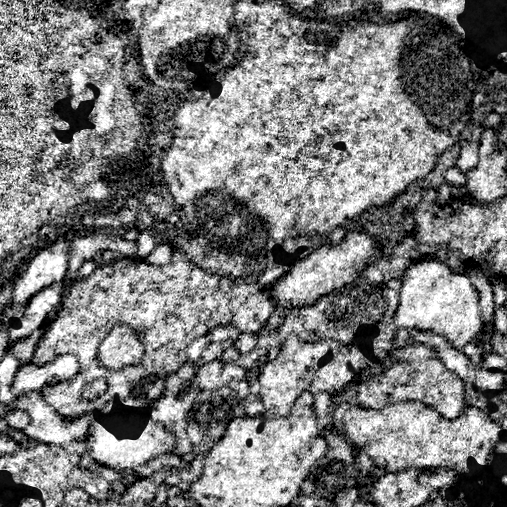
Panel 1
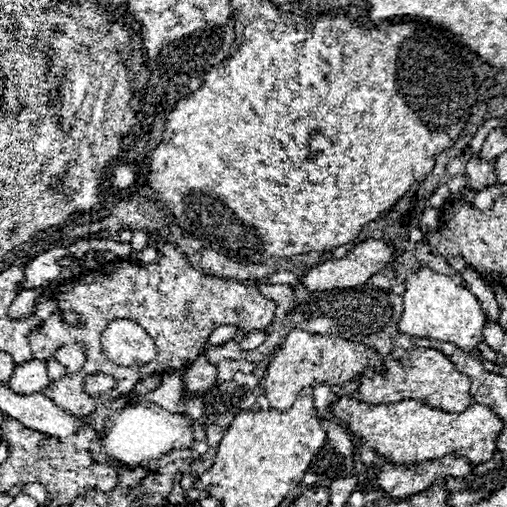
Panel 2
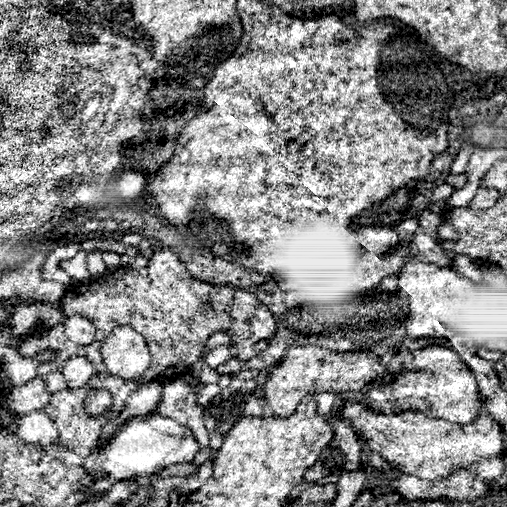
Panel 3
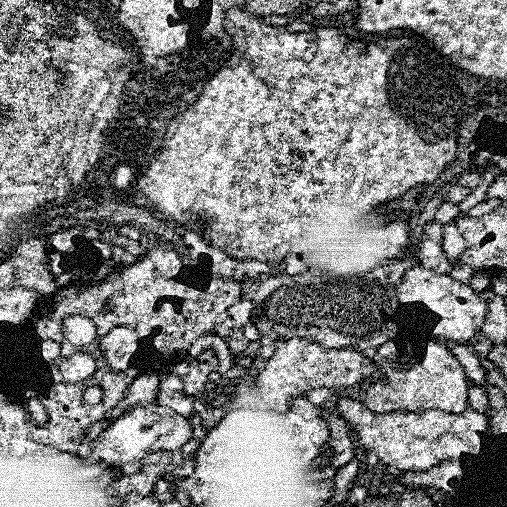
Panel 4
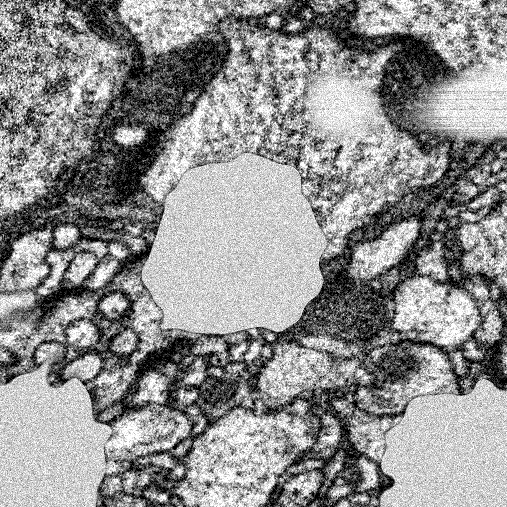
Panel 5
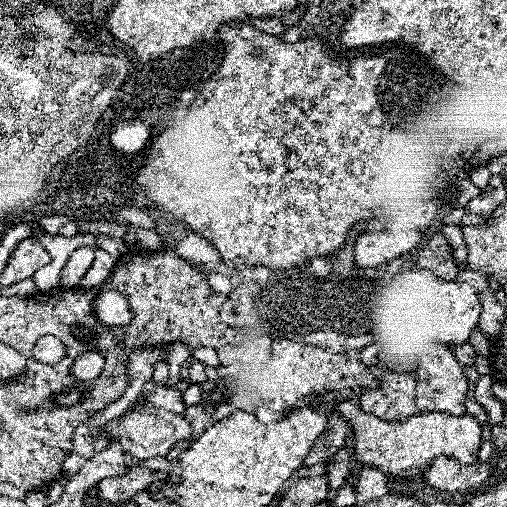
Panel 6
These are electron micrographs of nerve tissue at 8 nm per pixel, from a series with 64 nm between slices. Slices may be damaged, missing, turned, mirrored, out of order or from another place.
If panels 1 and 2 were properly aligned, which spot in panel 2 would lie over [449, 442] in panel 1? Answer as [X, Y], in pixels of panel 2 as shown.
[456, 431]

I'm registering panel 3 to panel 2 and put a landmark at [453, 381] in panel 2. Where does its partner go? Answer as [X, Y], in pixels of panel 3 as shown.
[462, 383]

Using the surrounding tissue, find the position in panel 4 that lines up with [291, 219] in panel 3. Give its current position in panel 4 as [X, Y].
[282, 206]

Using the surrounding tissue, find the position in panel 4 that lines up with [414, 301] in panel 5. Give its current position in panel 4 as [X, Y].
[417, 294]

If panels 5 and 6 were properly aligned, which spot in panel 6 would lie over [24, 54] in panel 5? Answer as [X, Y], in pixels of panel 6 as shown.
[18, 67]

